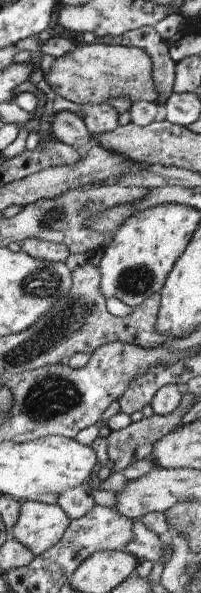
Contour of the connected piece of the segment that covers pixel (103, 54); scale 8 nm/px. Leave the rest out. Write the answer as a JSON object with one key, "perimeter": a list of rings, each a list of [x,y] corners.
{"perimeter":[[[77,44],[66,56],[56,58],[54,67],[47,75],[47,82],[57,96],[73,103],[99,105],[109,99],[129,99],[133,102],[155,102],[159,105],[158,93],[152,78],[152,59],[141,48],[115,46],[113,44]]]}

